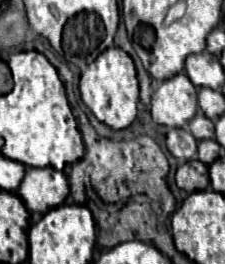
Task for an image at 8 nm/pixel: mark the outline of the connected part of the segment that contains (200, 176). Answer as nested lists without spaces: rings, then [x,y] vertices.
[[[197,159],[187,161],[187,163],[183,163],[183,165],[177,169],[175,181],[177,181],[177,187],[179,187],[179,189],[189,191],[189,193],[199,191],[199,189],[207,189],[207,187],[209,187],[207,165],[203,165],[203,163],[197,161]]]

